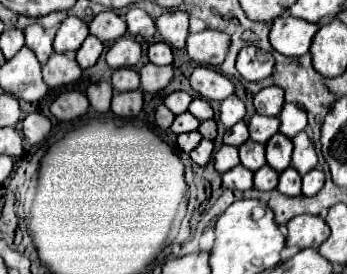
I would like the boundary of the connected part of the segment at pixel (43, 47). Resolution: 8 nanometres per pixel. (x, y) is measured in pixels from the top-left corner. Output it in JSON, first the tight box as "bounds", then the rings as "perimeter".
{"bounds":[26,25,54,63],"perimeter":[[[30,25],[26,27],[26,45],[36,53],[36,57],[40,59],[40,63],[46,63],[48,57],[54,53],[52,47],[52,37],[46,33],[46,29],[42,25]]]}

